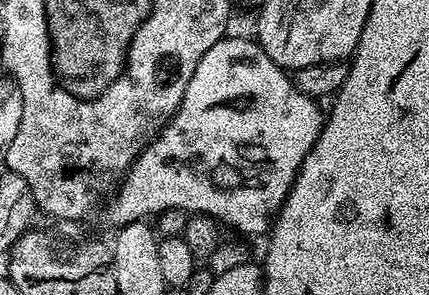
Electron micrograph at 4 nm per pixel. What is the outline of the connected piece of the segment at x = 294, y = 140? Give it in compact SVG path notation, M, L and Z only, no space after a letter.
M226 34L222 36L203 58L199 58L199 66L195 66L195 74L183 94L183 102L177 107L177 112L169 119L165 129L150 142L146 148L141 151L139 158L129 167L129 172L125 179L121 181L115 195L108 201L109 220L113 226L123 224L133 224L137 220L148 221L150 218L160 216L162 212L180 209L186 214L200 214L202 216L211 216L214 220L220 222L226 229L234 228L237 232L246 232L249 236L257 236L268 233L276 217L277 211L283 206L291 186L295 182L297 172L301 168L303 158L315 146L315 142L321 133L323 123L323 112L320 112L318 101L313 100L307 94L303 94L295 85L293 77L286 69L281 68L262 50L256 39L245 36L232 36Z

